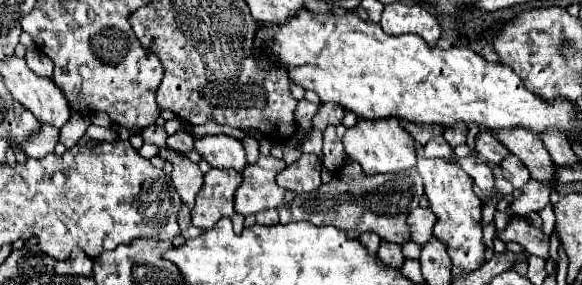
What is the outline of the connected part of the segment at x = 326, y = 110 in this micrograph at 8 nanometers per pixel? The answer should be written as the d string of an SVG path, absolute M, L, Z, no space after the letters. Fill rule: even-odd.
M322 104L320 112L314 116L314 128L324 130L328 124L338 126L342 122L344 114L346 114L346 110L340 104Z

